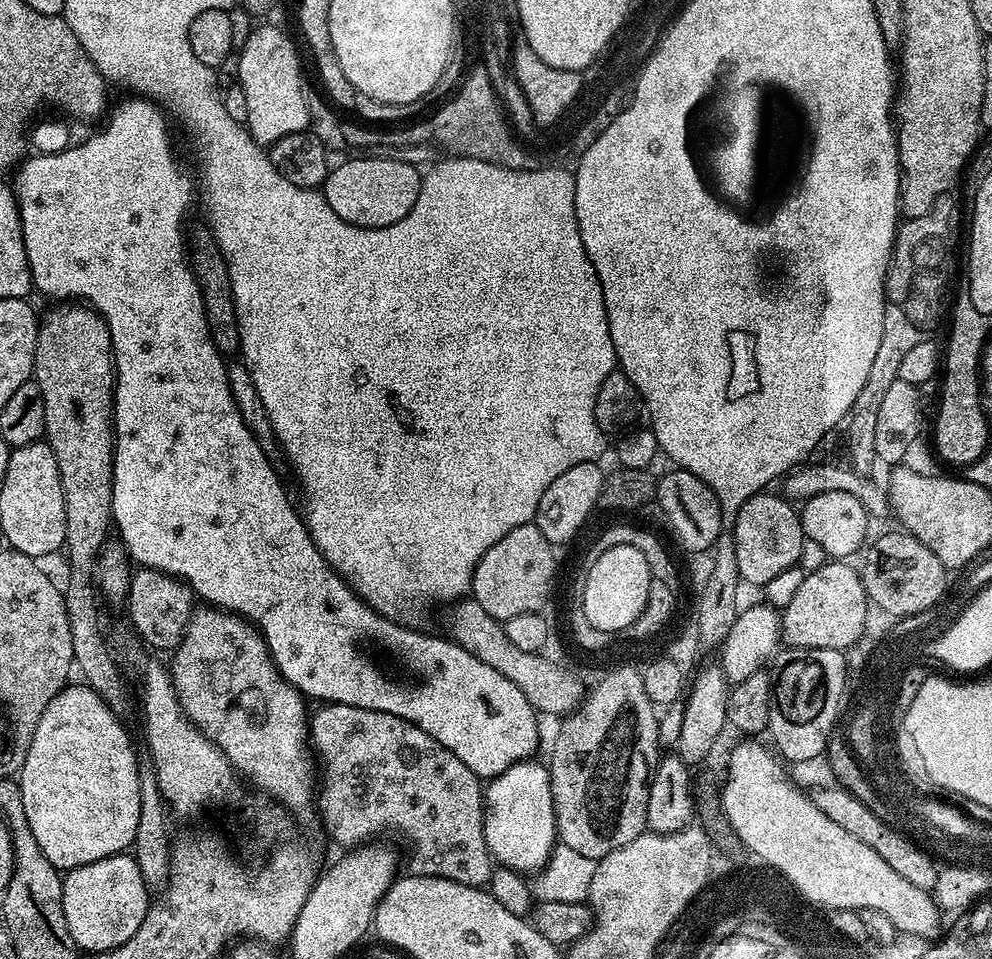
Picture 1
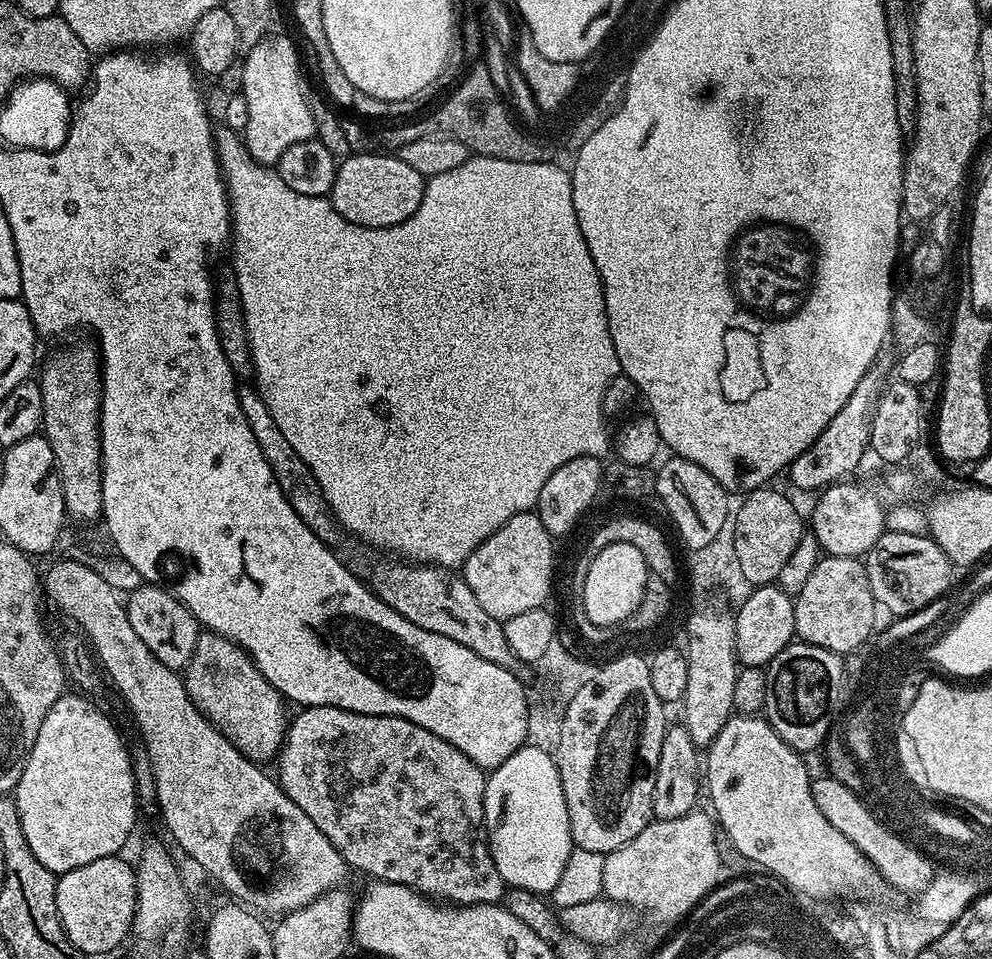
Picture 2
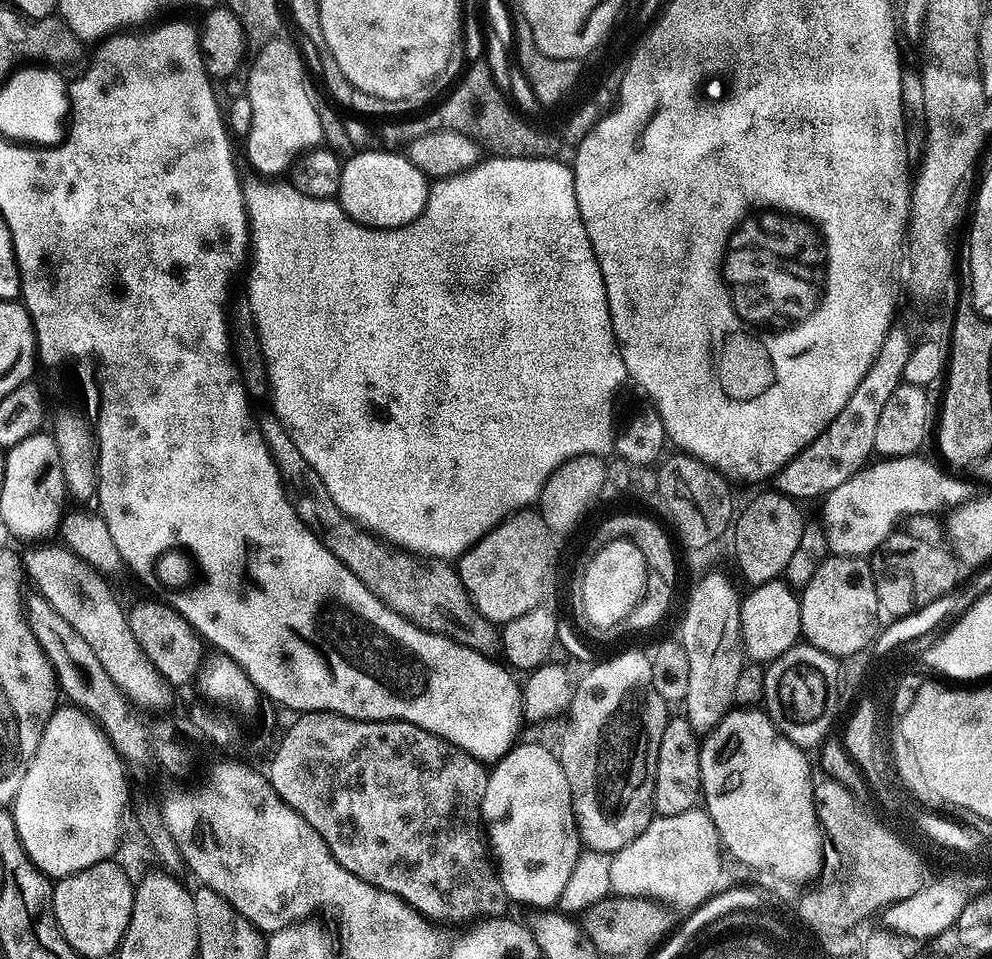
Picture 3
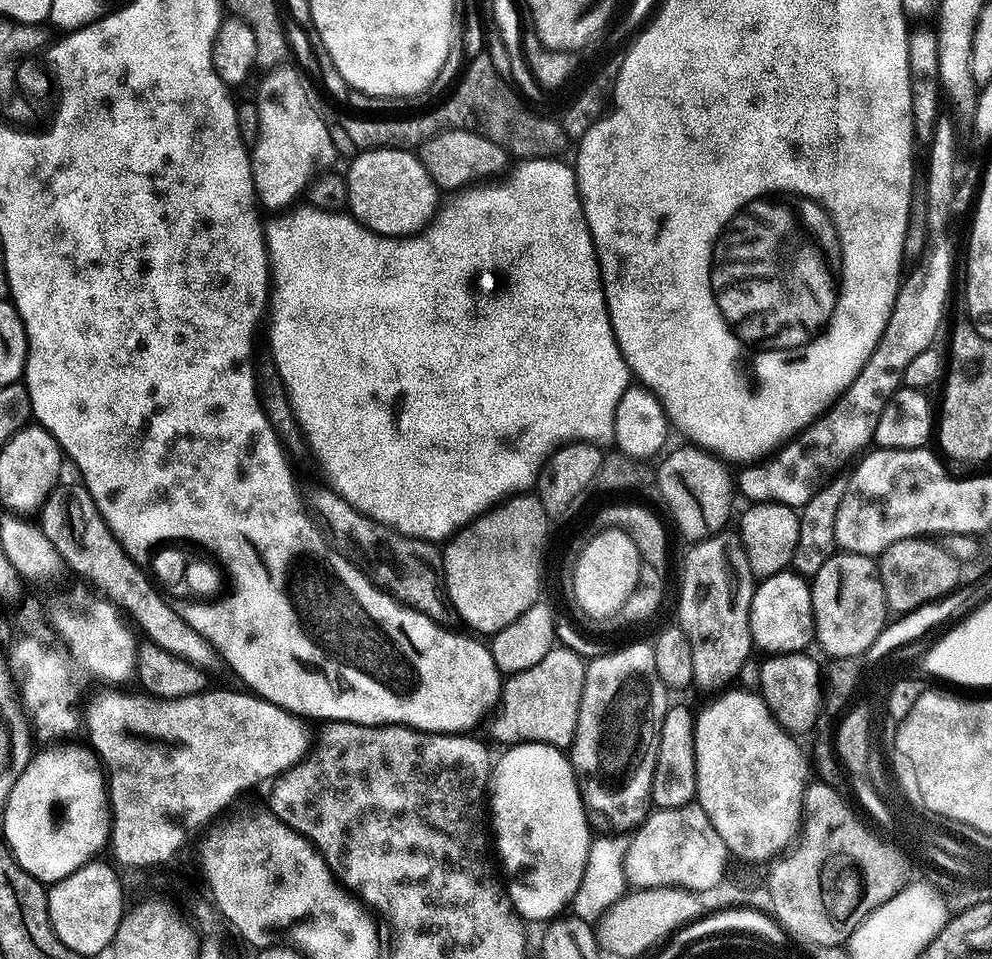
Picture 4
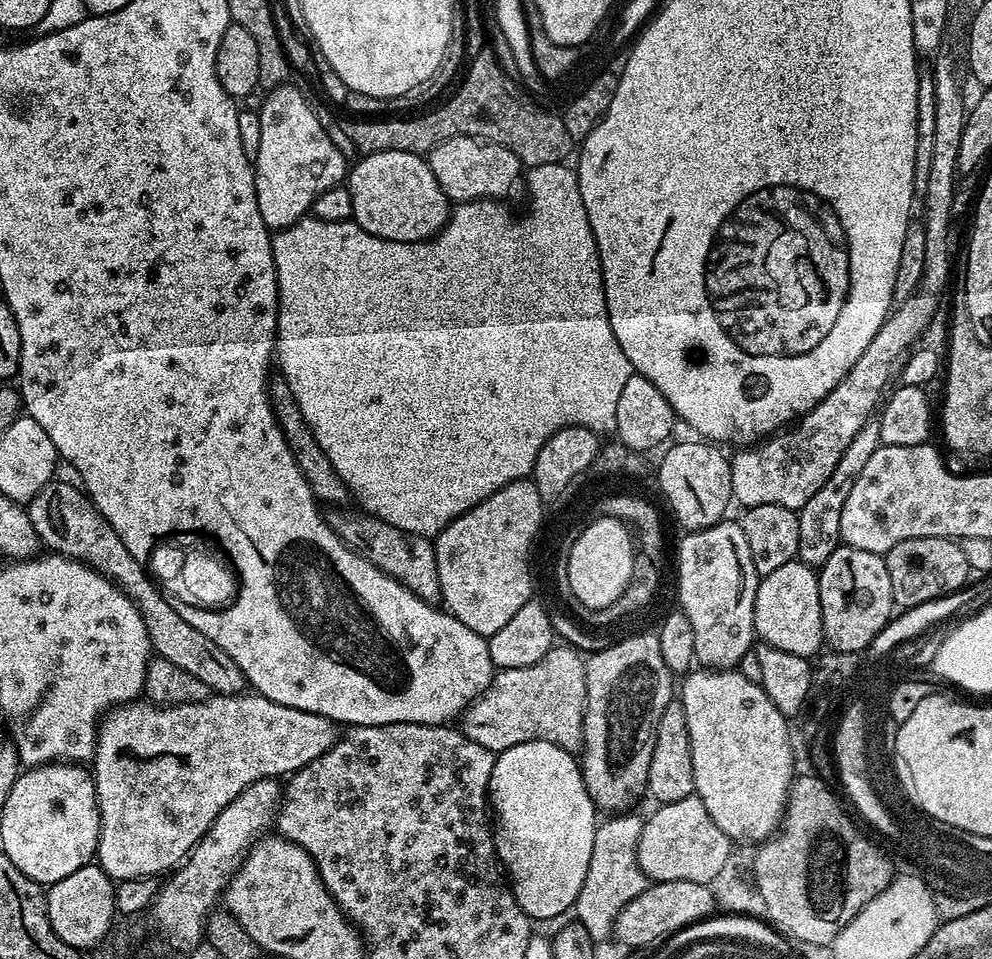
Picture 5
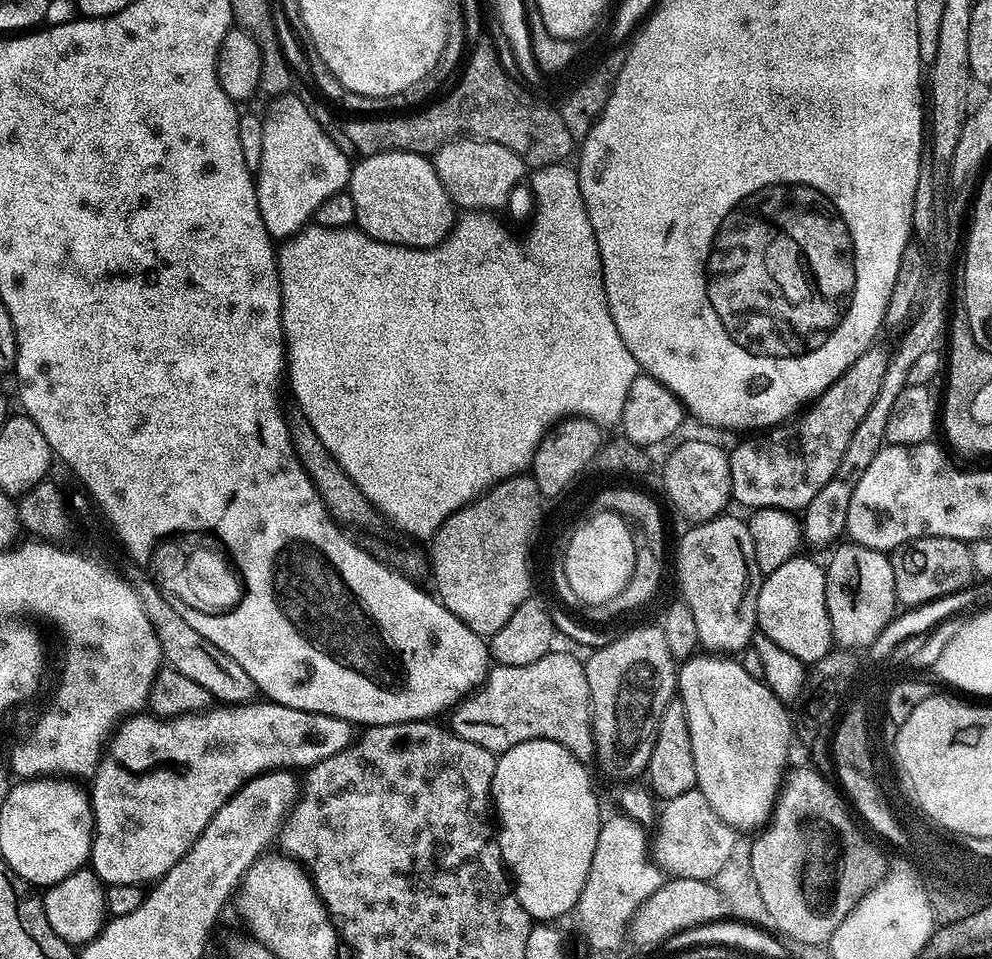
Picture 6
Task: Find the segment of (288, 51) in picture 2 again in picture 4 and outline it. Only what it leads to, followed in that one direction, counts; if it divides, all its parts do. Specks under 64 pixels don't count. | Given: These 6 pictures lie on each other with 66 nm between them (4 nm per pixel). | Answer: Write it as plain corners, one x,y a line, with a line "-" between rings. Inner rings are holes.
277,66
263,73
264,81
260,84
260,93
254,97
258,110
258,134
255,144
251,145
252,177
256,187
256,199
265,209
284,210
293,203
296,195
303,193
313,178
333,167
338,157
334,150
334,142
330,142
330,130
326,130
326,119
316,116
312,104
308,101
308,92
304,89
304,80
292,68

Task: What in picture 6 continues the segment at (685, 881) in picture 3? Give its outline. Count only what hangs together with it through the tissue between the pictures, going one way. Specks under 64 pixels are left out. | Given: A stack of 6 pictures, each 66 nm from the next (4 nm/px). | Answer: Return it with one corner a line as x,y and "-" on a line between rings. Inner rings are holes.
697,787
667,801
659,809
659,824
661,836
654,840
654,859
665,873
673,877
711,881
725,866
738,835
737,829
714,814
710,802
706,802

